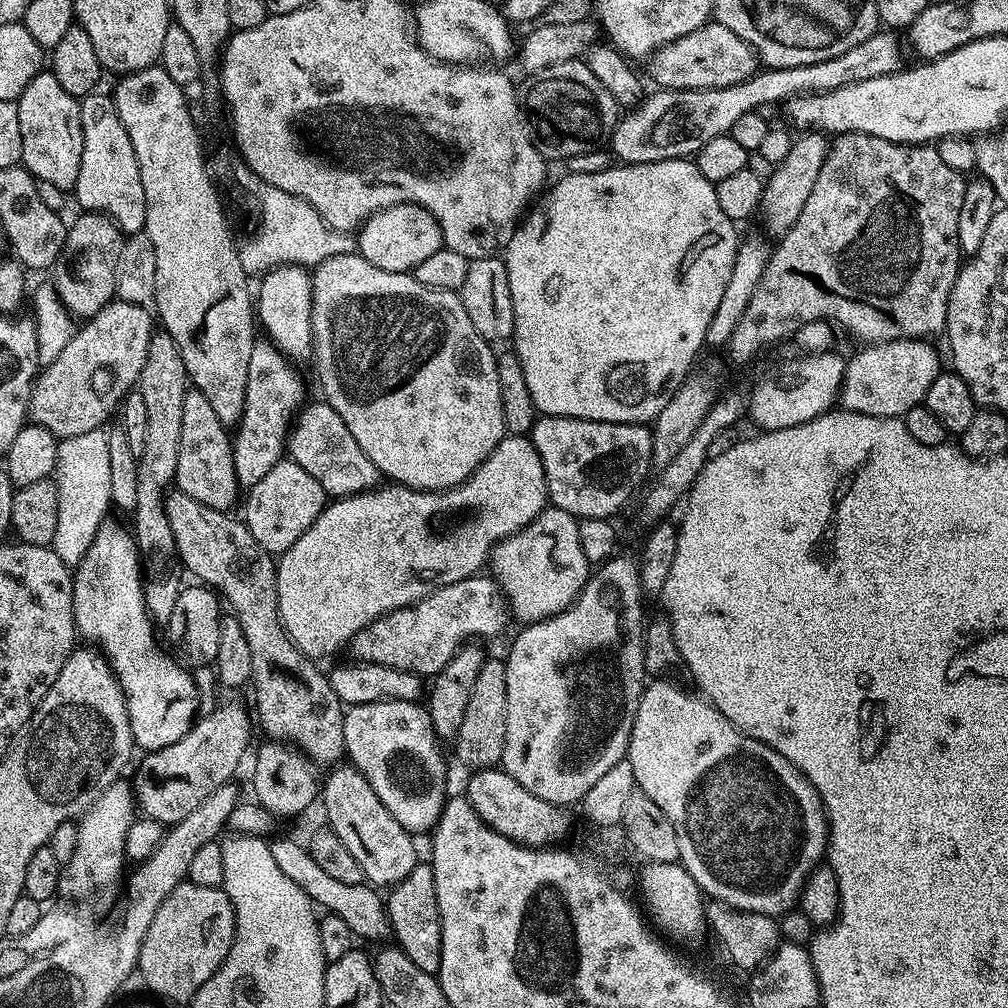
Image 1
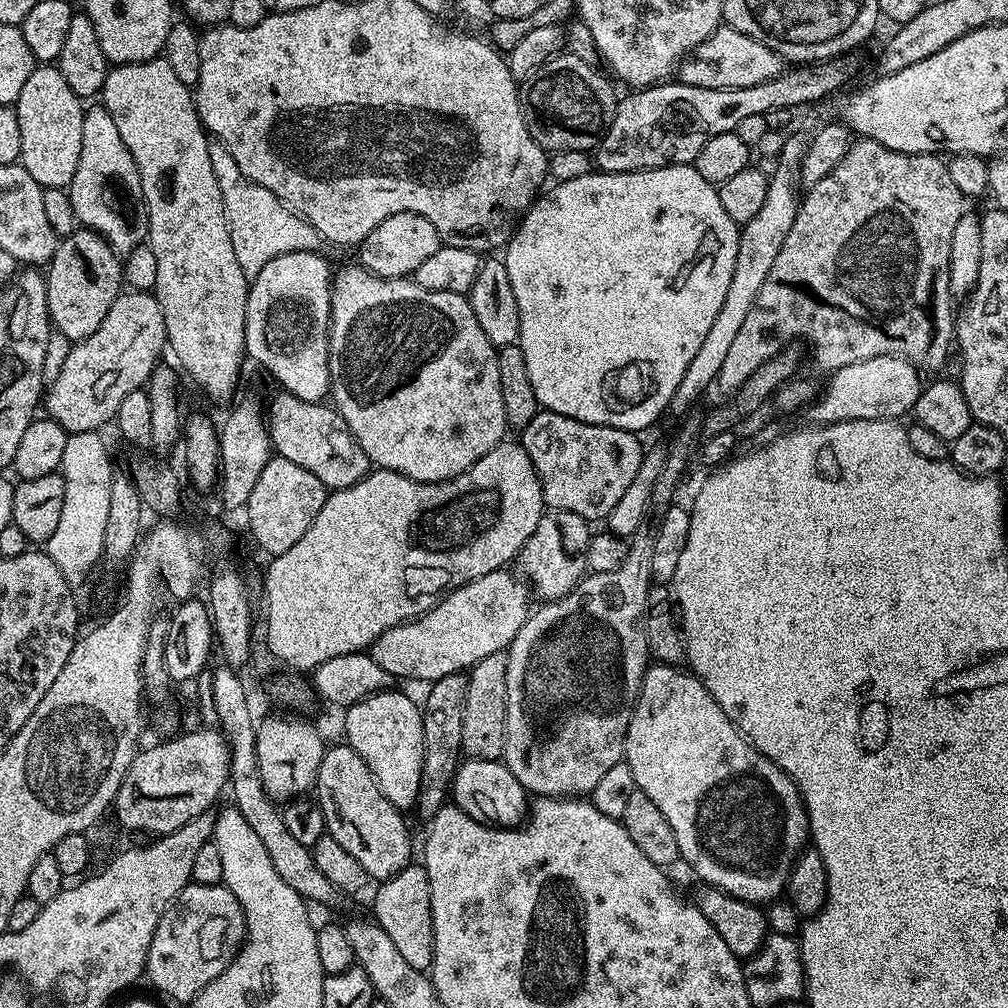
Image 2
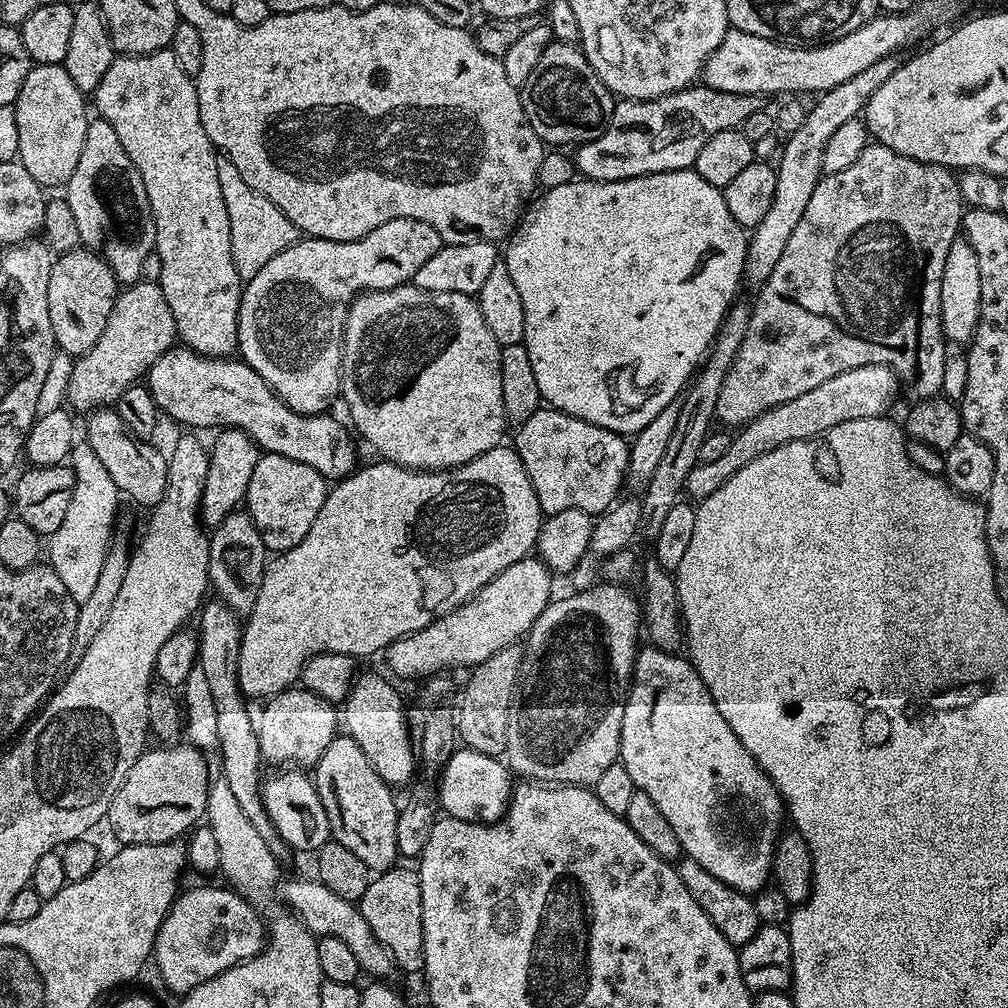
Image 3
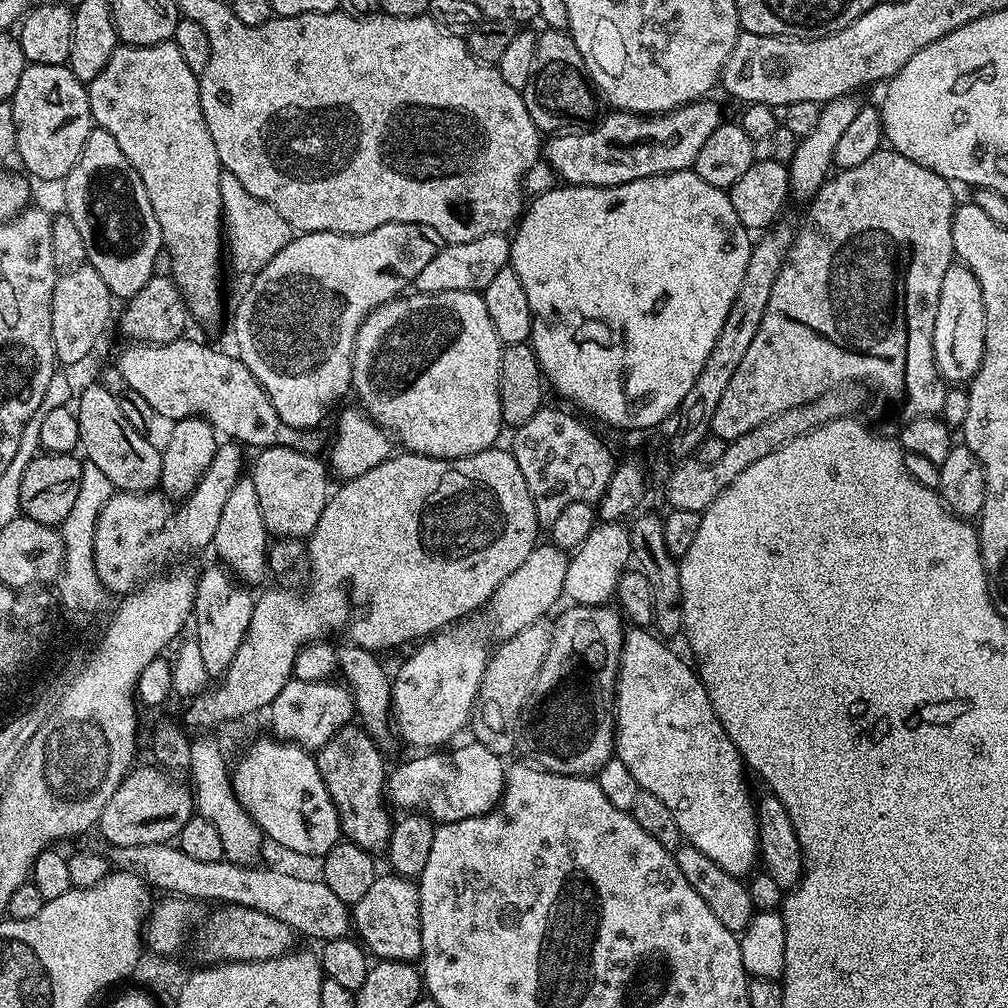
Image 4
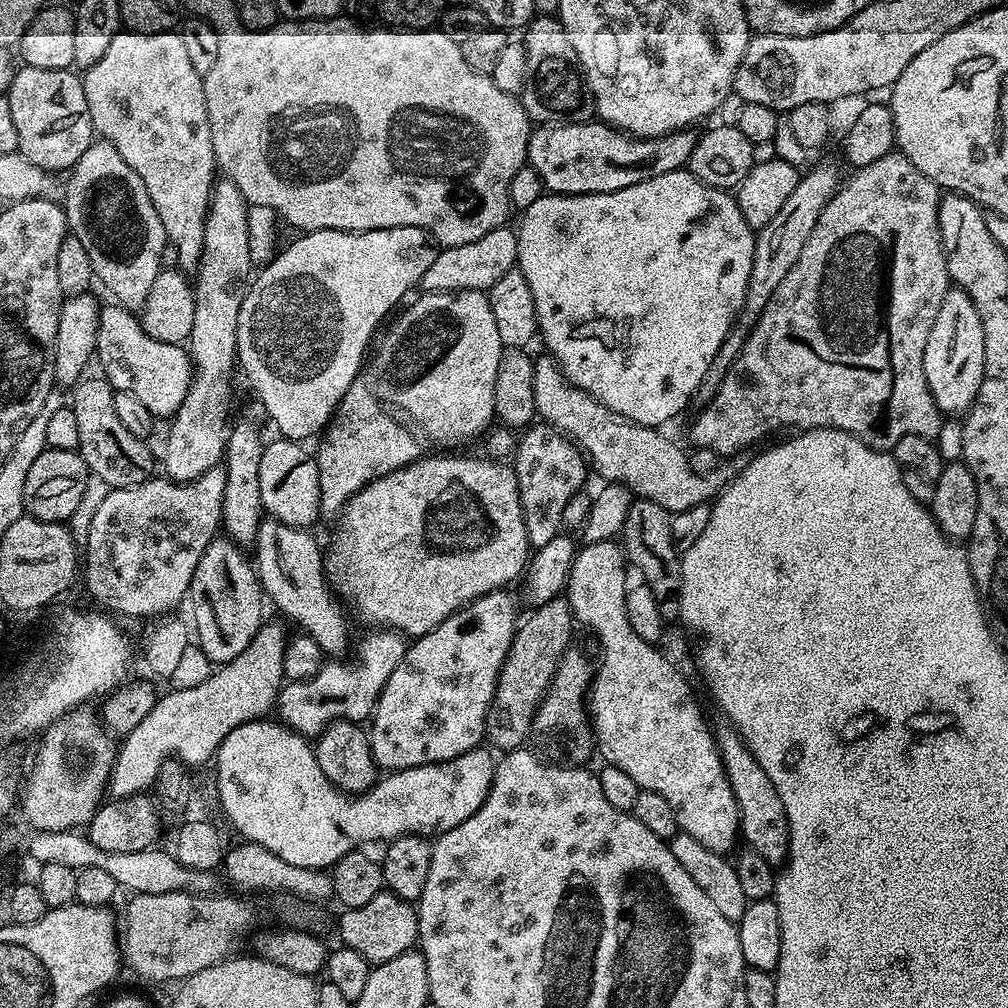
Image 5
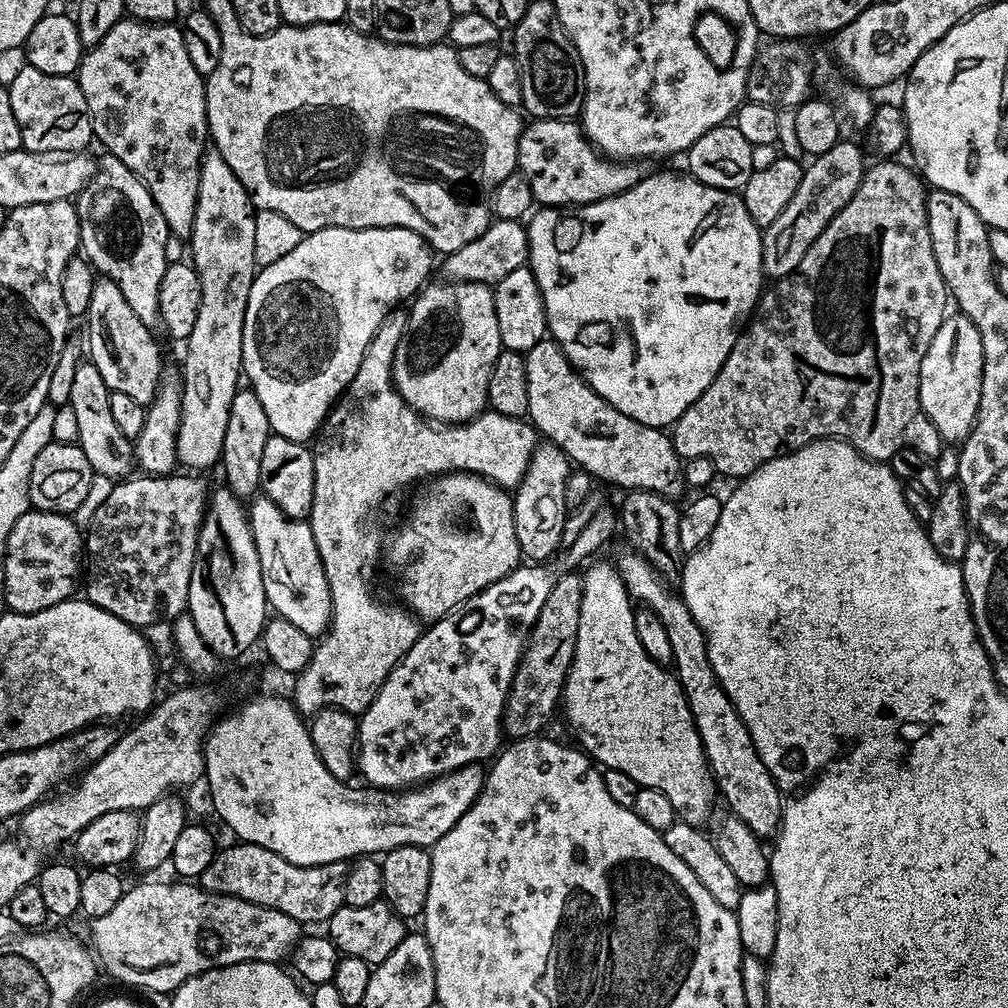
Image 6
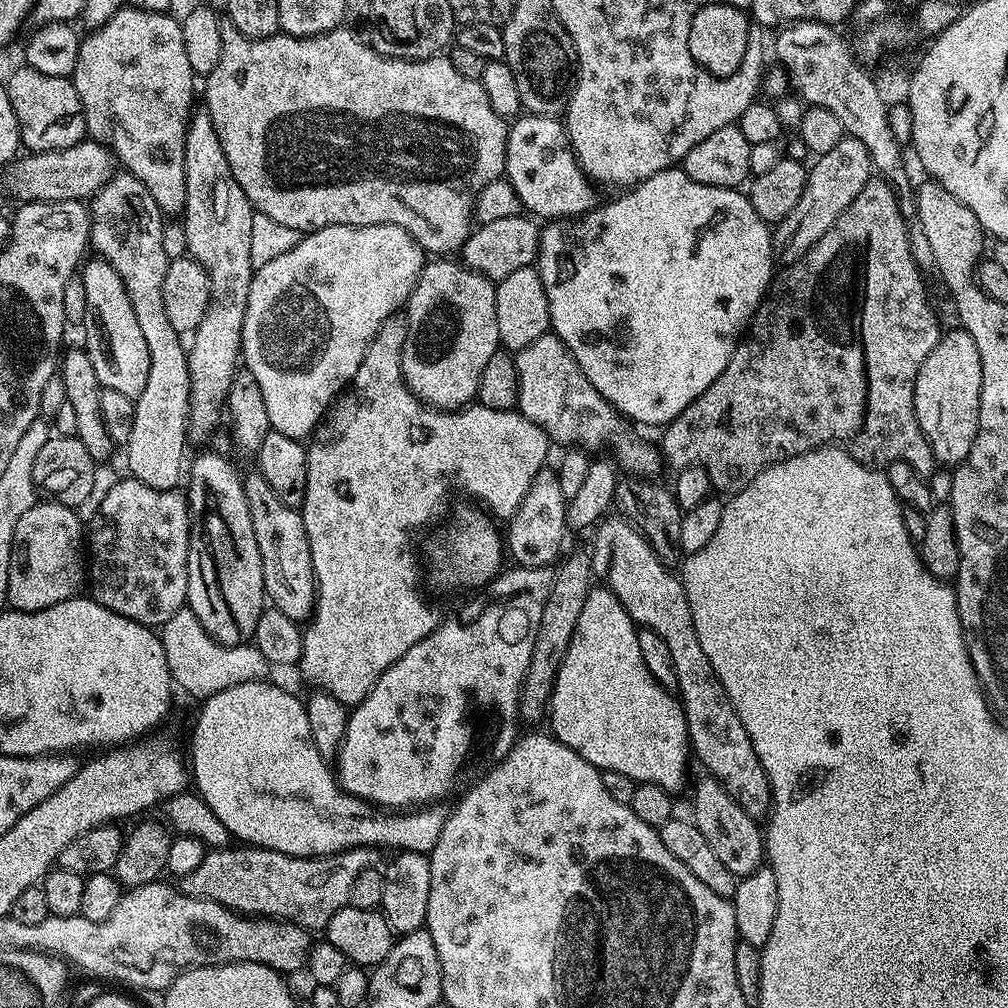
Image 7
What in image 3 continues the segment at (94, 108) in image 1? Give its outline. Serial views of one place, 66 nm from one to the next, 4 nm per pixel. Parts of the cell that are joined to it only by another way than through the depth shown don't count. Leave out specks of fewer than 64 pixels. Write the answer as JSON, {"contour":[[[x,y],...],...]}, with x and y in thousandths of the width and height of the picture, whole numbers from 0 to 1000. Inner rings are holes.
{"contour":[[[98,117],[88,118],[85,129],[85,141],[81,141],[81,154],[77,157],[77,165],[73,165],[73,173],[69,173],[65,184],[65,196],[69,200],[69,208],[77,220],[77,232],[82,245],[101,255],[105,264],[109,264],[120,283],[134,282],[142,275],[142,262],[146,254],[155,245],[155,229],[153,216],[149,208],[149,200],[145,196],[145,185],[133,165],[129,161],[129,153],[121,146],[121,140],[109,121]]]}

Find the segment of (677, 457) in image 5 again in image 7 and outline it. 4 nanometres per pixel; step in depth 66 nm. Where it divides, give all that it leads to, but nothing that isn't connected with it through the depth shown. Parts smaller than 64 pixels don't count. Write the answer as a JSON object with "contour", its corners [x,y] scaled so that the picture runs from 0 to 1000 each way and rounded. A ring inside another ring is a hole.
{"contour":[[[545,327],[540,332],[530,335],[526,343],[511,350],[514,367],[514,399],[512,405],[517,413],[533,421],[542,430],[545,438],[560,442],[570,442],[591,450],[594,444],[604,444],[606,455],[620,469],[640,474],[654,473],[657,452],[650,443],[639,437],[630,437],[622,425],[624,418],[616,413],[607,402],[602,401],[589,387],[585,375],[577,371],[577,363],[565,351],[565,347]]]}

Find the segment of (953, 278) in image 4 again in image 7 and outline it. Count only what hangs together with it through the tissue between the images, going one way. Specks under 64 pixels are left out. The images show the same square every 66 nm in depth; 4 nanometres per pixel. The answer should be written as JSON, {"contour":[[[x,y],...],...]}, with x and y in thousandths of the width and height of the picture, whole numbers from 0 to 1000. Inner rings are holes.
{"contour":[[[945,324],[945,329],[938,328],[929,345],[923,347],[919,359],[909,372],[907,379],[907,411],[911,415],[913,431],[919,435],[923,446],[927,450],[930,461],[944,460],[951,462],[962,450],[962,442],[966,442],[966,435],[970,431],[970,411],[972,410],[972,392],[974,391],[974,355],[970,355],[970,343],[966,343],[966,335],[955,325]]]}

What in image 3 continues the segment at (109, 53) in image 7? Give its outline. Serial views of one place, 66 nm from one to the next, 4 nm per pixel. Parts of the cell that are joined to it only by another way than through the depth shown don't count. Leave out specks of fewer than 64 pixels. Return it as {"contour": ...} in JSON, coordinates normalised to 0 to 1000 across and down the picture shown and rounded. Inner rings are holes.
{"contour":[[[169,50],[140,56],[119,54],[111,61],[109,69],[105,69],[93,98],[99,110],[96,111],[98,118],[113,125],[121,146],[129,153],[129,161],[133,161],[145,185],[155,229],[153,251],[160,257],[157,281],[161,292],[165,292],[165,300],[169,300],[178,340],[198,353],[229,354],[236,345],[240,277],[229,251],[228,215],[216,183],[216,152],[208,137],[204,137],[204,129],[200,129],[193,78],[177,65],[177,58],[173,58]]]}

